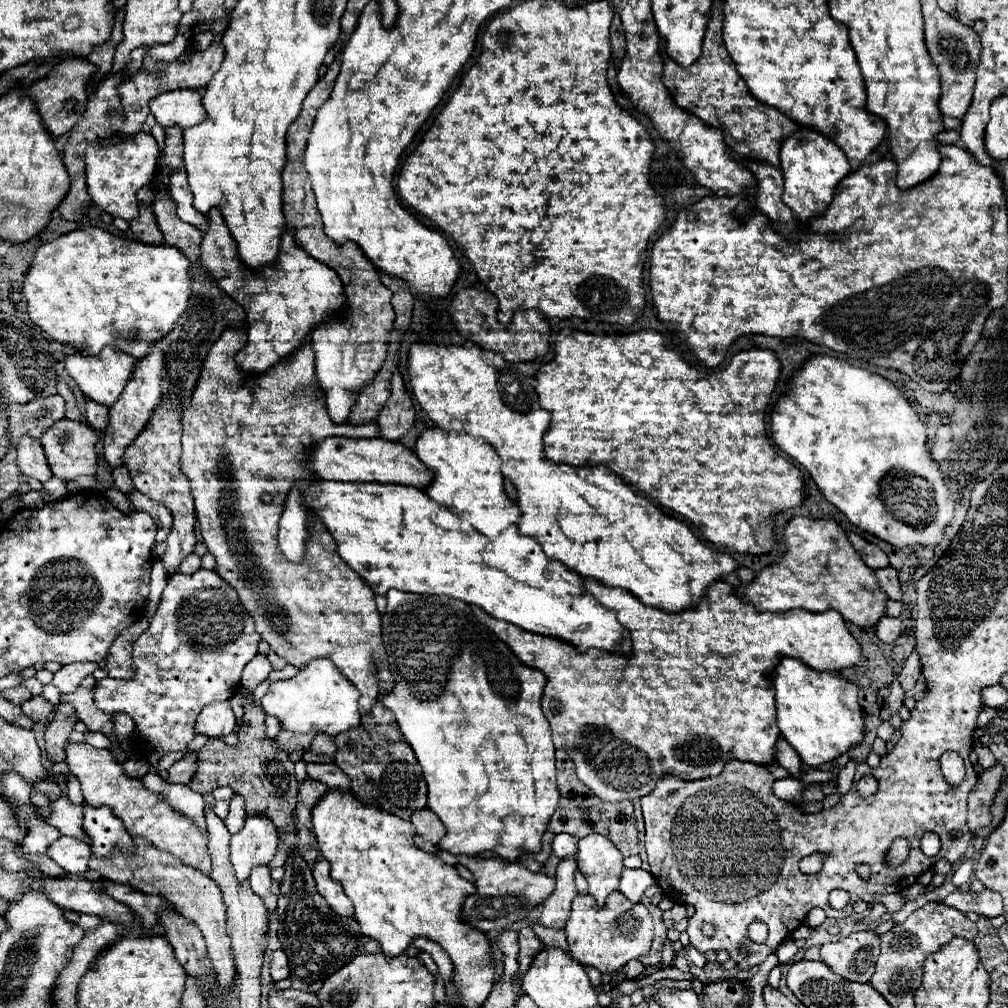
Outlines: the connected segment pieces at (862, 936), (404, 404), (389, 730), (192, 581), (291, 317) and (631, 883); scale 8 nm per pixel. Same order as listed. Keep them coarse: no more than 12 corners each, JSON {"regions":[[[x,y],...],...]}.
{"regions":[[[853,932],[821,946],[821,960],[839,976],[869,982],[879,936]],[[401,374],[377,418],[379,436],[399,440],[415,422]],[[379,702],[335,736],[351,790],[409,820],[427,784]],[[215,570],[173,574],[93,702],[187,752],[261,636]],[[219,208],[205,270],[247,314],[235,356],[261,374],[345,302],[337,272],[283,232],[251,270]],[[625,868],[619,890],[639,902],[655,880],[647,870]]]}

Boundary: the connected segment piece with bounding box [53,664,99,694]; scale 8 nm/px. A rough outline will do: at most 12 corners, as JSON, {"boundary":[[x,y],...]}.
{"boundary":[[69,664],[53,674],[63,694],[77,690],[99,664]]}

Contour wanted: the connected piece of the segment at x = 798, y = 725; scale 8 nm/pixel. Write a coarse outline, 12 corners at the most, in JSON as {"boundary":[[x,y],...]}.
{"boundary":[[775,666],[777,726],[805,764],[863,740],[857,686]]}

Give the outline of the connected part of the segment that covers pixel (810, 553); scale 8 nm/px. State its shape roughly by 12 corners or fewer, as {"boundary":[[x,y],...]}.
{"boundary":[[795,516],[735,594],[871,628],[885,592],[833,520]]}

